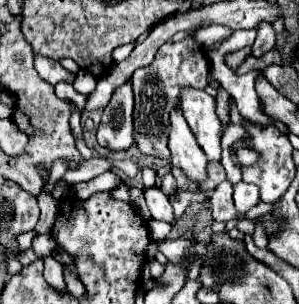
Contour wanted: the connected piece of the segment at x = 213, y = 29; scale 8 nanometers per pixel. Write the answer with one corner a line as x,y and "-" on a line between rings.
207,26
207,28
199,28
199,30
195,30
193,32
193,38
195,38
195,42
197,44
215,44
215,42
219,42
221,38
225,38
225,36
229,36
231,32
229,30
225,30
223,26

